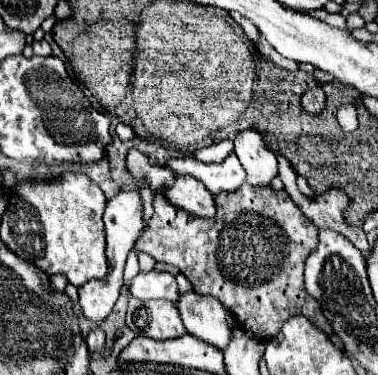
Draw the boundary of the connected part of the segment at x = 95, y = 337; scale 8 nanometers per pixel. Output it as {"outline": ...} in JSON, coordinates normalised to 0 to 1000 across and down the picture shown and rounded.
{"outline":[[[249,875],[249,880],[233,891],[233,901],[228,901],[228,923],[233,923],[233,933],[249,939],[249,933],[275,928],[275,901],[280,901],[280,891],[270,885],[270,875]]]}

